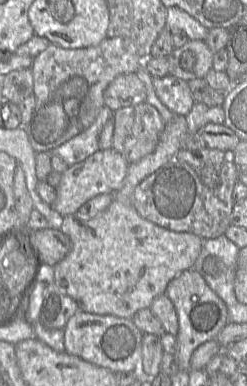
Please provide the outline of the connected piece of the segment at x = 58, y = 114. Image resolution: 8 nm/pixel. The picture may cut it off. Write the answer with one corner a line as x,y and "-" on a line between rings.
107,37
95,46
75,49
62,48
51,43
35,56
31,71
36,105
29,122
23,126
35,152
51,152
86,130
105,105
103,94
109,83
120,74
136,73
144,65
144,60
146,59
138,55
133,41
127,37

